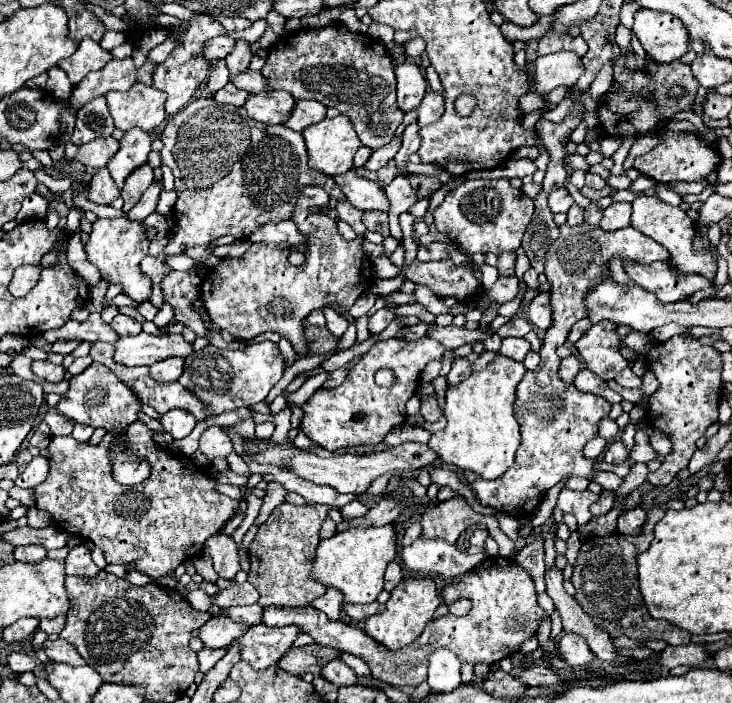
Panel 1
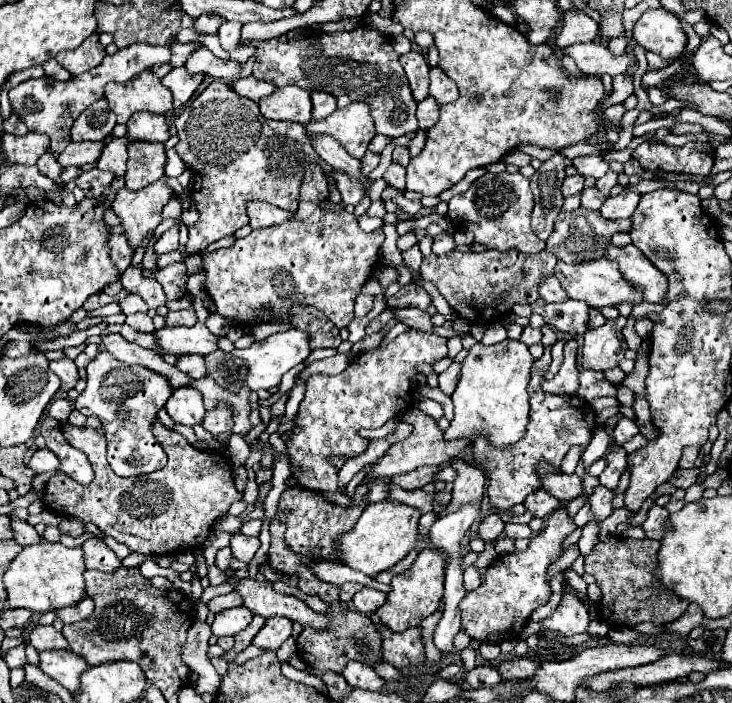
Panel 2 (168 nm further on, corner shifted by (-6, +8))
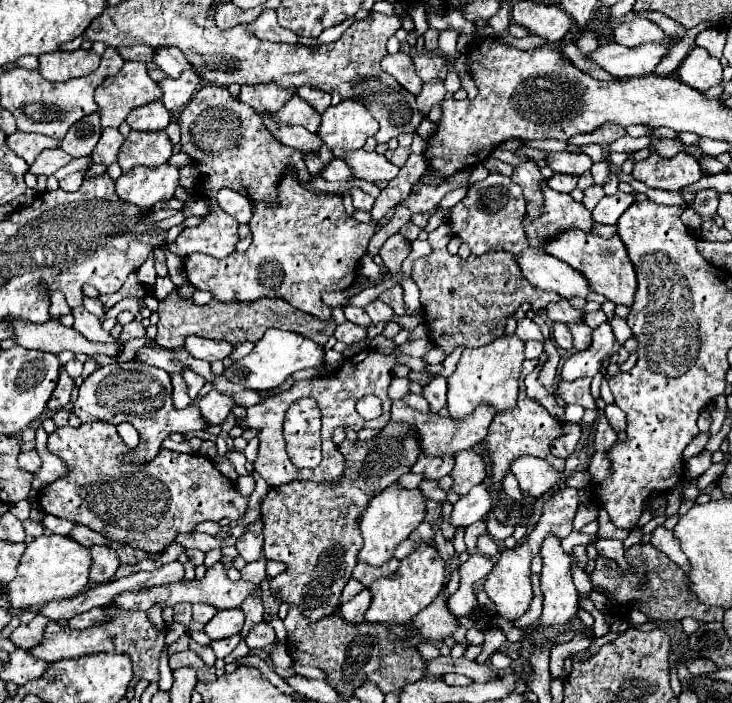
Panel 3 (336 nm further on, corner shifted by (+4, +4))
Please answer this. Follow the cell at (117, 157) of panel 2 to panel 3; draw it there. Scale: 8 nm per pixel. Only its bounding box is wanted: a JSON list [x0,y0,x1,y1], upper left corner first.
[92,129,124,165]

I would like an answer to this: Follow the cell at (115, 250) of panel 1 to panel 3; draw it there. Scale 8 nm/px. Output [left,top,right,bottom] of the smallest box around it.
[116,163,180,207]

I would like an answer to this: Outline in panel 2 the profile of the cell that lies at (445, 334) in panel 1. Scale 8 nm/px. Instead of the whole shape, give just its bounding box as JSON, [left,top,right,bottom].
[394,307,434,331]

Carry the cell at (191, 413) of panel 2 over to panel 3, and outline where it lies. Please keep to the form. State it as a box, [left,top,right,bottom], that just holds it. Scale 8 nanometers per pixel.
[172,375,192,409]

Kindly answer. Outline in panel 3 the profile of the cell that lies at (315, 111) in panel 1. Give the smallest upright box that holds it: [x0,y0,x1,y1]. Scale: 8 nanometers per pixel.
[298,85,330,113]

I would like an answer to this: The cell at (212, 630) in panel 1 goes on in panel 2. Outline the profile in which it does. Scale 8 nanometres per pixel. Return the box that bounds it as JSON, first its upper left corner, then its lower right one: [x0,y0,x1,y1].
[212,607,254,637]

